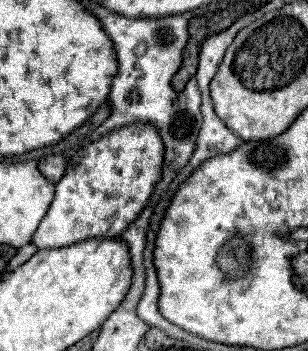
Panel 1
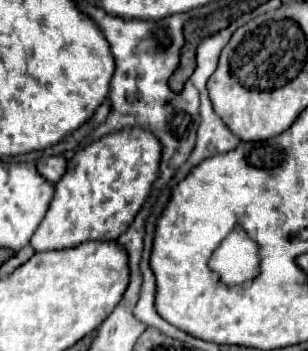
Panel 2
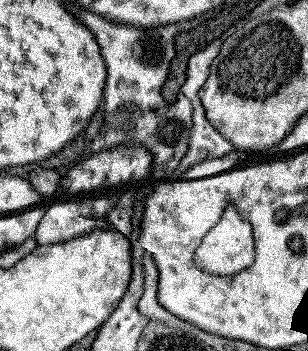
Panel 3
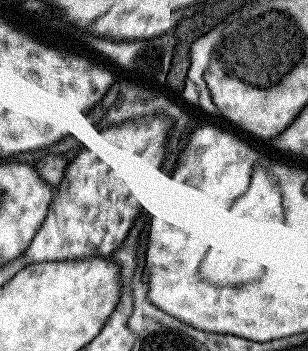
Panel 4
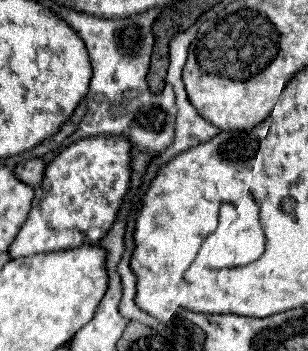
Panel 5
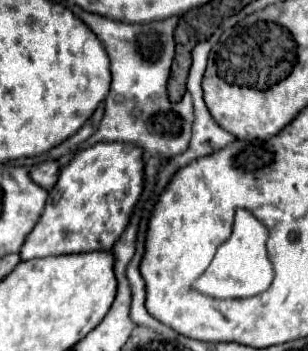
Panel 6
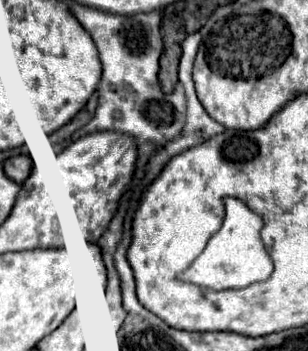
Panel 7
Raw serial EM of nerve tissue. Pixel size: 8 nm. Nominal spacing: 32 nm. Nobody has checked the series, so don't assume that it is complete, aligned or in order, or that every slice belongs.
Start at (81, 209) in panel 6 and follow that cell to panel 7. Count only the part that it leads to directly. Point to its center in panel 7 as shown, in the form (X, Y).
(81, 192)

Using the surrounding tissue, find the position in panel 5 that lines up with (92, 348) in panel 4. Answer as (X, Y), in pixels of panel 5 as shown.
(86, 332)

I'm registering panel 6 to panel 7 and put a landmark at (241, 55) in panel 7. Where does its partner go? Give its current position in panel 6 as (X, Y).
(248, 64)

